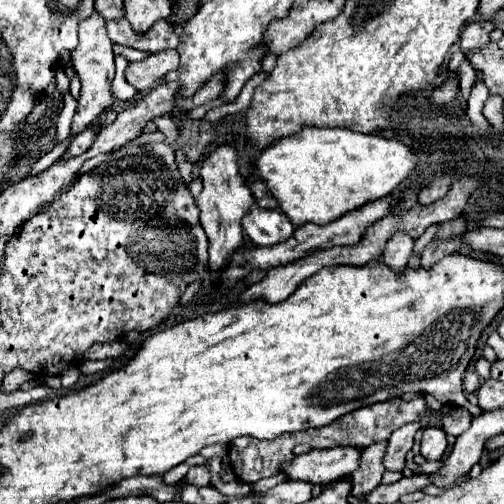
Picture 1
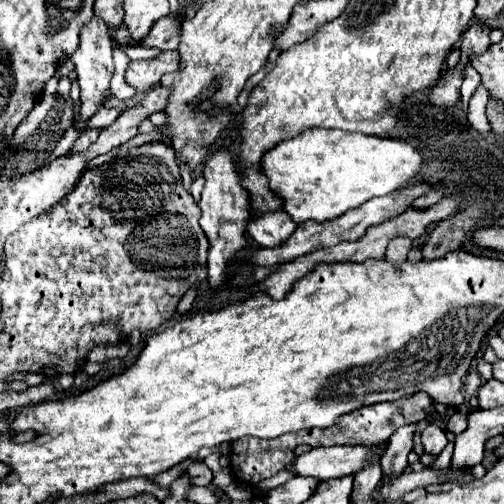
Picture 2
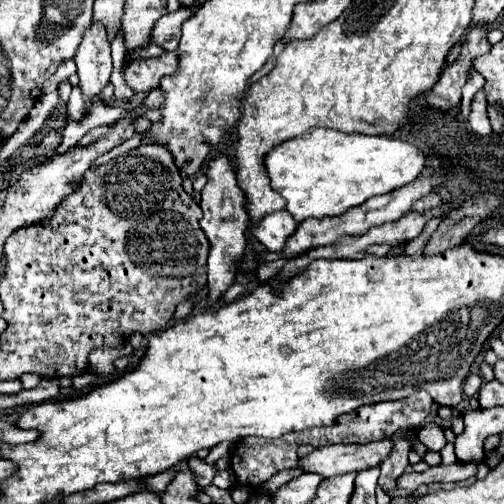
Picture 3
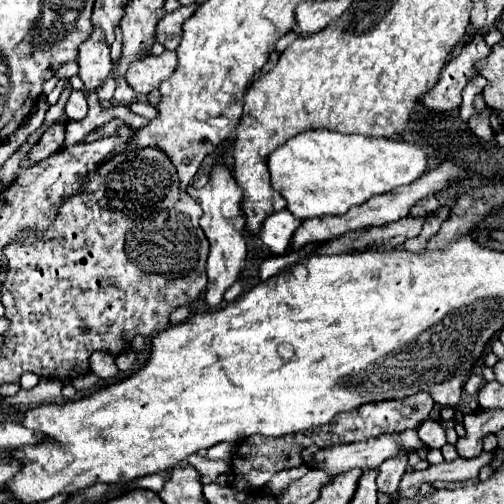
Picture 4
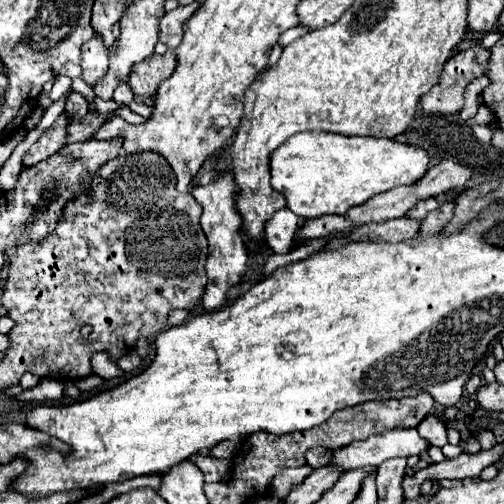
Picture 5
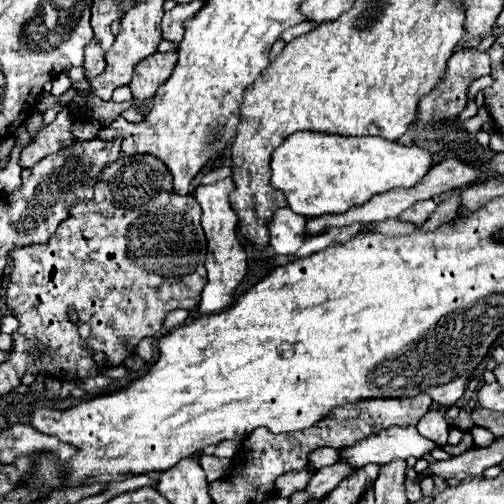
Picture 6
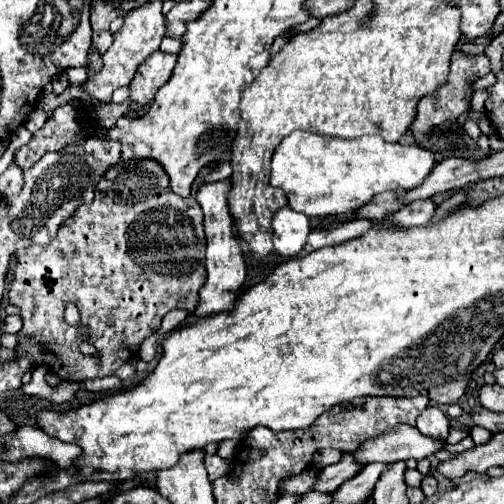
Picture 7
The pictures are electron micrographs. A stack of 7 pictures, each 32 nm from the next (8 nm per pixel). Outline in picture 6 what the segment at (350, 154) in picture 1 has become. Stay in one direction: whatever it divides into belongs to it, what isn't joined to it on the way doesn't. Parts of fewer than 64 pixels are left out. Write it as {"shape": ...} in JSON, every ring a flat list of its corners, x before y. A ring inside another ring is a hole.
{"shape":[[296,132,272,154,272,186,284,192,288,208,300,216,344,214,372,196,398,186,416,186,432,166,432,156,420,146,402,146,376,136,344,138,324,132]]}

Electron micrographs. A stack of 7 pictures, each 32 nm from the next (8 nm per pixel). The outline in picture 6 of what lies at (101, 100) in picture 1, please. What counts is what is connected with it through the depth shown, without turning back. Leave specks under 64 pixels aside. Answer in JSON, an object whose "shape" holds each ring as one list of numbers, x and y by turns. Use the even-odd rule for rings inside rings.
{"shape":[[90,40,88,48,84,48,84,74,86,74,86,80,92,80,94,76,100,76,100,72,104,72,104,66,106,66,106,60,104,60,104,50,100,48,100,42,98,40]]}

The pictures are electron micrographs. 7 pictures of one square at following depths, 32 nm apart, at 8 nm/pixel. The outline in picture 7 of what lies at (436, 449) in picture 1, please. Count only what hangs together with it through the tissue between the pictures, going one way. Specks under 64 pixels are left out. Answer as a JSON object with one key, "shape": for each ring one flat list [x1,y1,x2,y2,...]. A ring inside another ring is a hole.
{"shape":[[428,406,416,420,416,428,420,432,424,432,424,436,432,436,434,440,446,442,448,438,448,430,450,430,450,422,446,418,446,414,436,408,436,406]]}

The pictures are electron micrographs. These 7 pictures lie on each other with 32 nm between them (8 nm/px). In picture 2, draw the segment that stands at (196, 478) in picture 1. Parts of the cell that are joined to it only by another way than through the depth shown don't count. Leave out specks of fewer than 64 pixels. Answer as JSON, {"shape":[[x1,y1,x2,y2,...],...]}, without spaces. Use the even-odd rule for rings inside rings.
{"shape":[[192,462,188,468,190,484,194,486,210,486,212,484,212,470,204,462]]}

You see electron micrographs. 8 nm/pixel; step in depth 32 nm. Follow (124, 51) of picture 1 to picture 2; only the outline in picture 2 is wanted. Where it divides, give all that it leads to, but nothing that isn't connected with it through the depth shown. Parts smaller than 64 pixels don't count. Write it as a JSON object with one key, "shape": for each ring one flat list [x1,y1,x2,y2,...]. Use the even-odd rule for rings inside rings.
{"shape":[[125,46,124,51,131,61,156,57,161,52,157,48,144,48,140,46]]}

